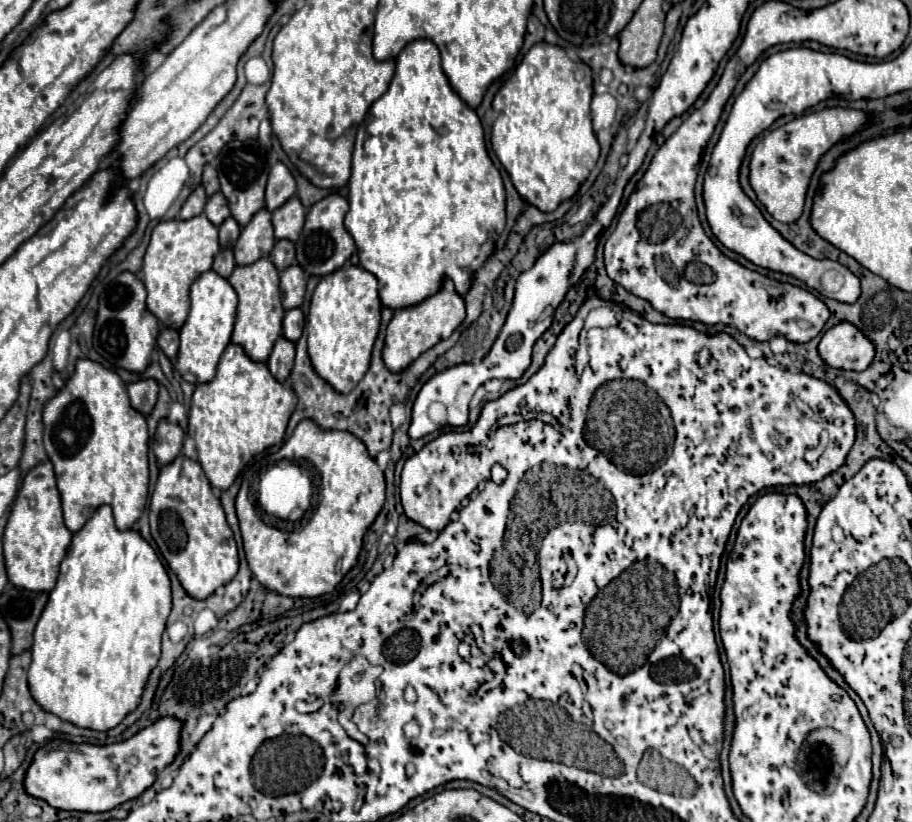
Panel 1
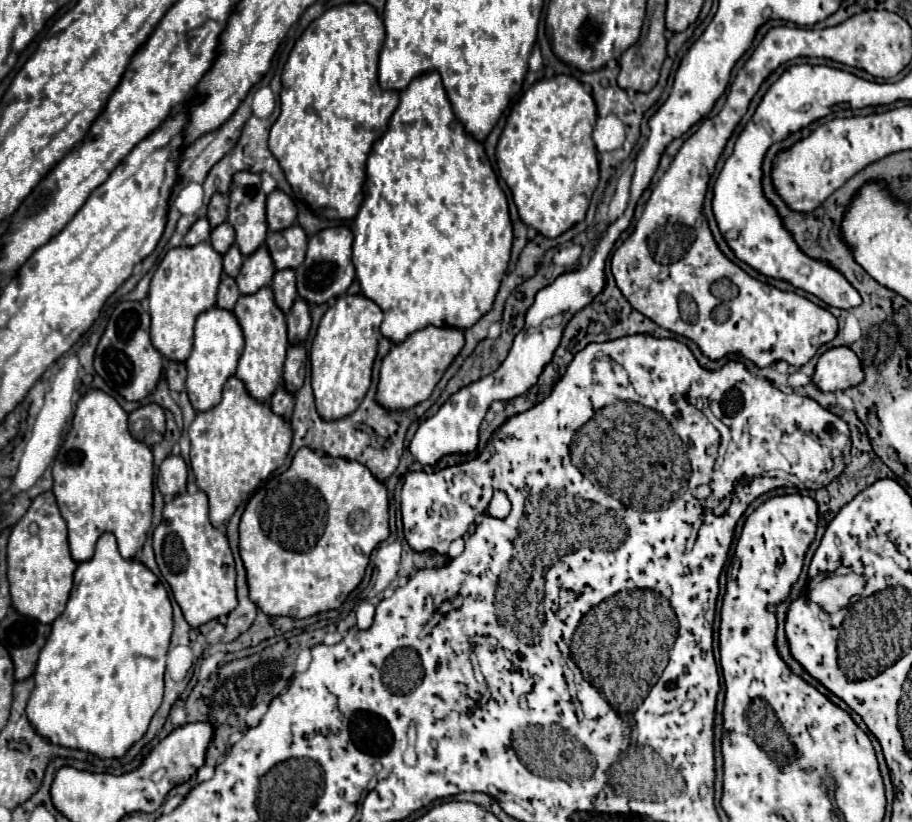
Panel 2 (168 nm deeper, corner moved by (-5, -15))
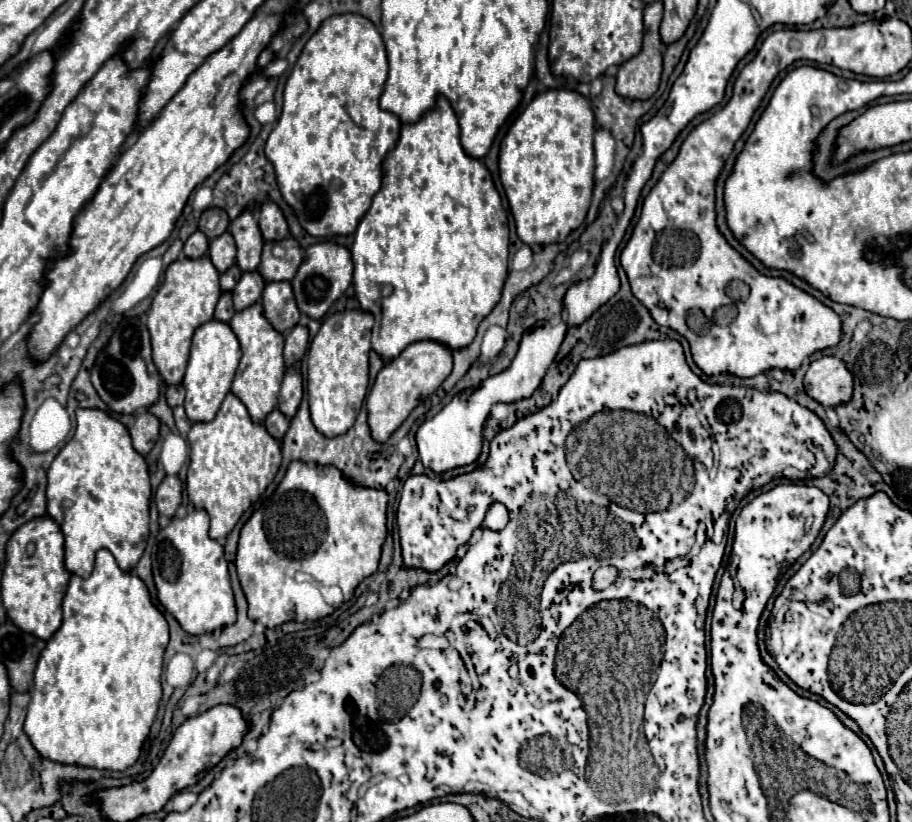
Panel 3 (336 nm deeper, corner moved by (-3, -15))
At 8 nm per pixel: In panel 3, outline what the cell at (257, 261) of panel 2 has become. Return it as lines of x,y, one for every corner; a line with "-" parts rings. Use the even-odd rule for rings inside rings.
244,273
242,279
238,281
238,285
232,291
232,299
234,299
234,309
242,311
250,305
254,305
260,299
260,291
264,289
264,279
260,277
260,273

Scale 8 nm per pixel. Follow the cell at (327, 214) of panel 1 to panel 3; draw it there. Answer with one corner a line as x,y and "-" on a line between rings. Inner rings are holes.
322,241
316,245
310,245
304,251
304,261
292,279
292,289
296,295
296,303
304,315
310,319
322,319
326,311
332,307
332,303
348,289
352,283
352,255
346,247
340,247
332,241

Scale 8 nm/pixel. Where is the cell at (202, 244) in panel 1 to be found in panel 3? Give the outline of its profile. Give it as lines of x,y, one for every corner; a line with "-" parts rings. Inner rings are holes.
208,257
180,259
166,269
162,287
152,299
152,307
148,311
148,323
146,323
152,337
152,359
166,385
182,383
188,365
192,335
196,327
212,319
220,295
222,291
218,283
218,271

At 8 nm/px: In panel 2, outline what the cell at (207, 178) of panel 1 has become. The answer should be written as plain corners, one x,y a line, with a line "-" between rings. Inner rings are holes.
214,193
212,199
210,199
210,205
208,205
208,221
212,227
220,225
226,221
226,215
228,215
228,201
222,193

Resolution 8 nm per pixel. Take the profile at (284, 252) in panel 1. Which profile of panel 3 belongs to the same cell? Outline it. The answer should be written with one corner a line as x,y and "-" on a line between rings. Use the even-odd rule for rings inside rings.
288,281
266,283
260,305
262,305
264,317
282,335
286,335
300,321
300,311
296,307
296,301
292,295
292,285

